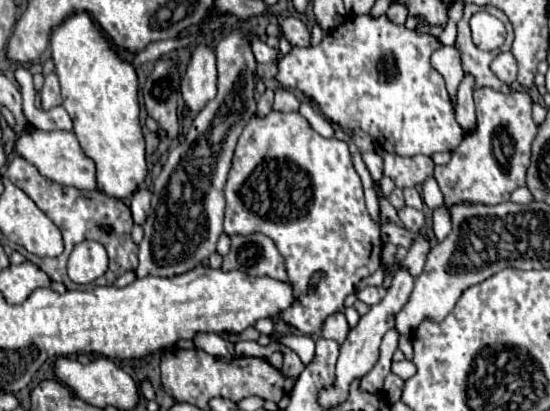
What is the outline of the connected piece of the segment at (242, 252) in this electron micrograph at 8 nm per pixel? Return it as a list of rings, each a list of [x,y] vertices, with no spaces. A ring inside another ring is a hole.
[[[261,232],[231,236],[231,250],[223,258],[221,270],[245,270],[257,276],[271,276],[283,282],[287,280],[283,256],[275,242]]]

